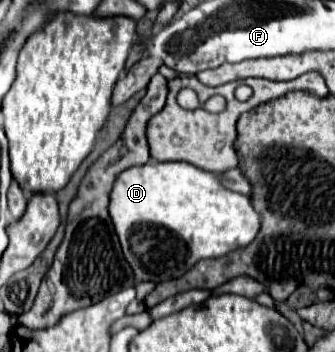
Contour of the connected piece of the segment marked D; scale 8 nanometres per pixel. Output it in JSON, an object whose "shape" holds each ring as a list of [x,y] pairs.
{"shape":[[[150,161],[146,165],[122,171],[110,195],[110,217],[114,221],[122,253],[134,271],[136,283],[142,281],[162,283],[184,277],[184,273],[188,273],[188,269],[192,269],[192,265],[196,265],[202,259],[224,257],[236,249],[242,249],[244,245],[250,245],[256,233],[260,231],[260,213],[252,209],[250,197],[224,189],[224,185],[220,185],[218,175],[202,171],[182,161],[176,163]]]}

